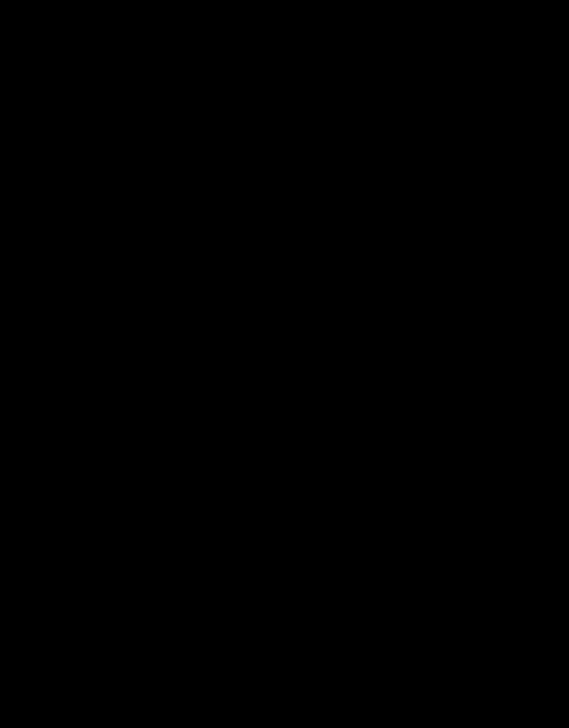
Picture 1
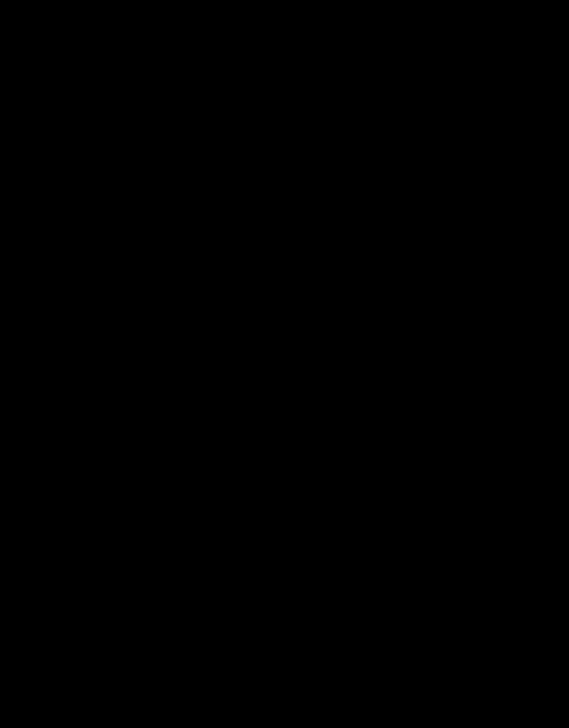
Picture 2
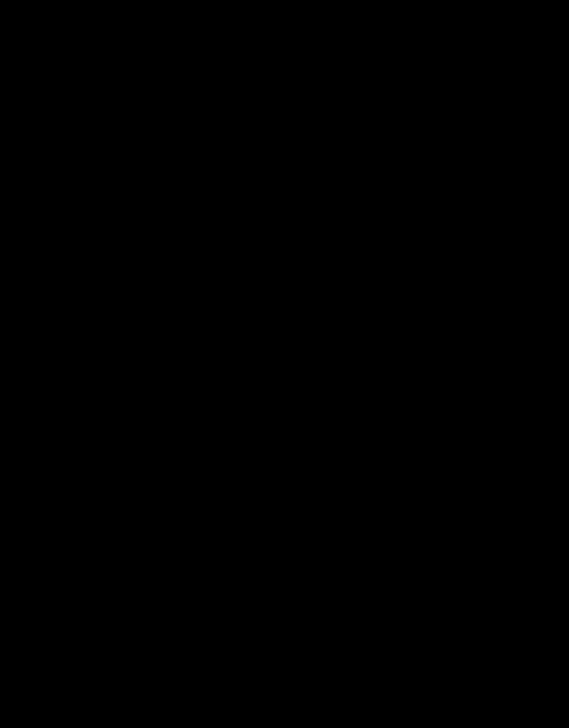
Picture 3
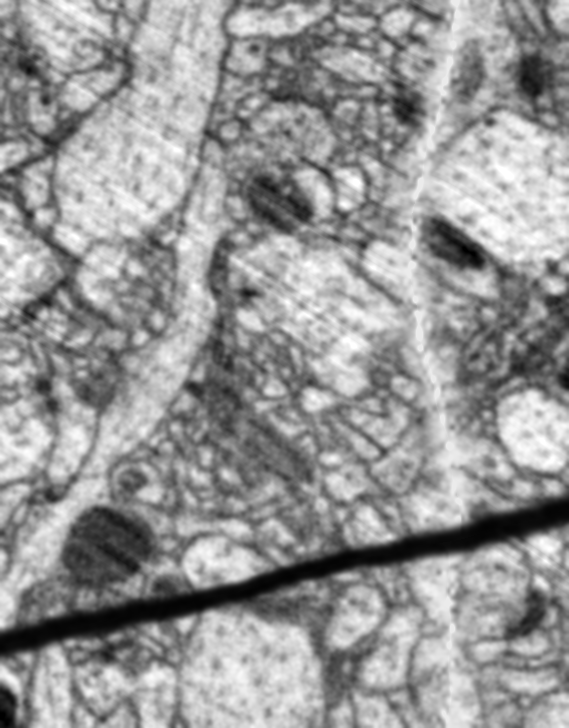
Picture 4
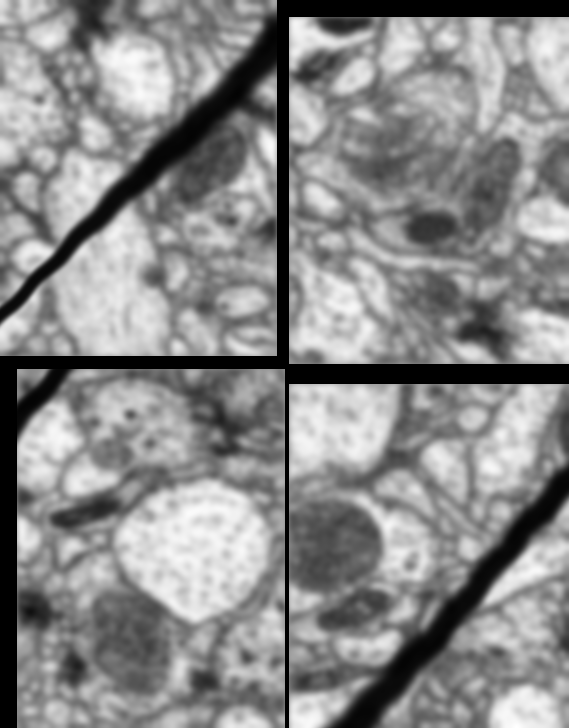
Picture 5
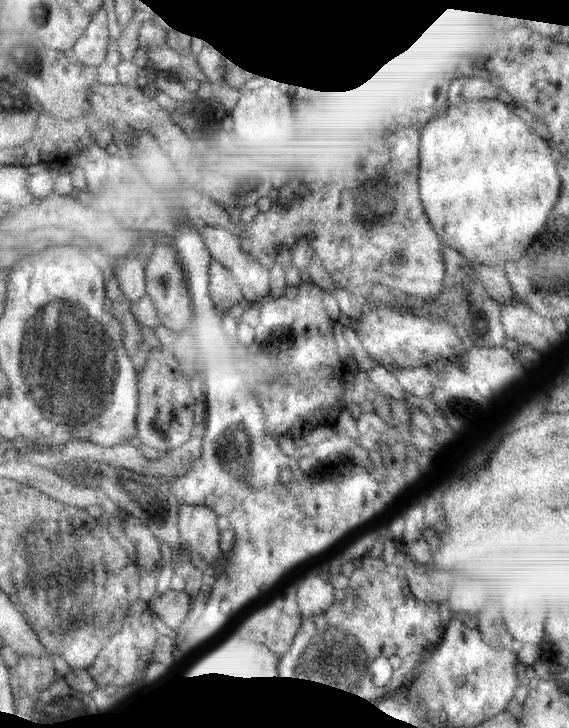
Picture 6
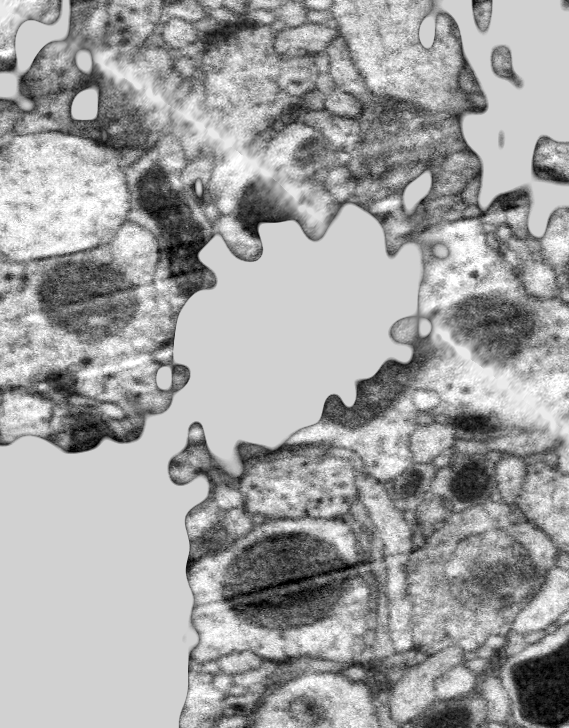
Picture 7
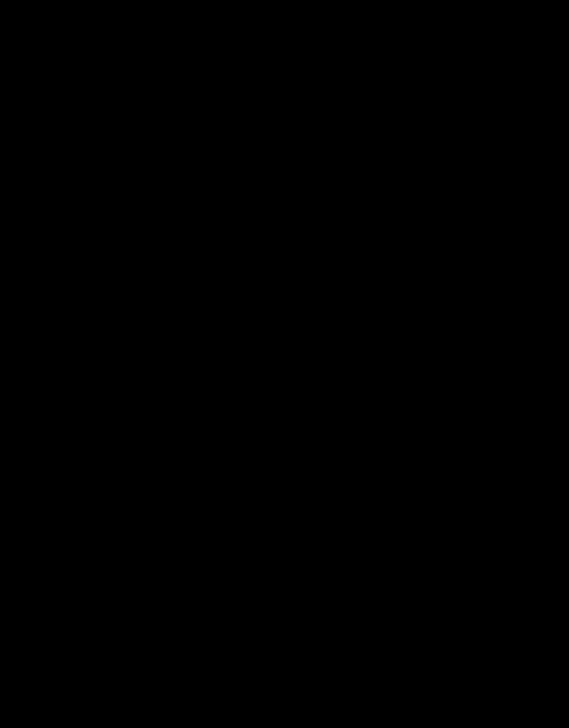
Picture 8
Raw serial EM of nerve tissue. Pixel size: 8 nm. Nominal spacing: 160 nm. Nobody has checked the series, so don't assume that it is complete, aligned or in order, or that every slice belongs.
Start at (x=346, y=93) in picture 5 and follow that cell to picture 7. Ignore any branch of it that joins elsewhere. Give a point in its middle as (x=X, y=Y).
(x=554, y=595)

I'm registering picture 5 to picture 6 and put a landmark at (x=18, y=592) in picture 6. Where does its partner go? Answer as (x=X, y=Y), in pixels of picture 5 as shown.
(x=378, y=106)

